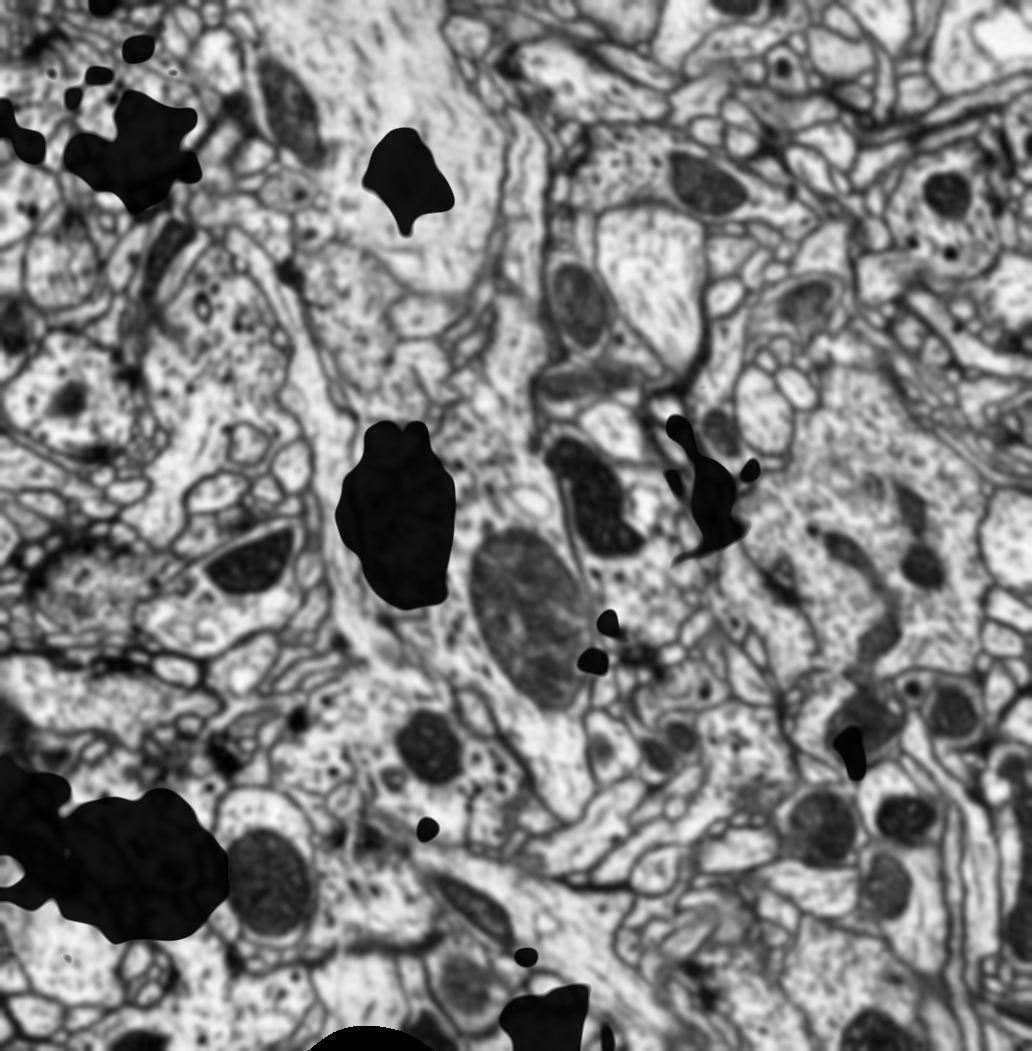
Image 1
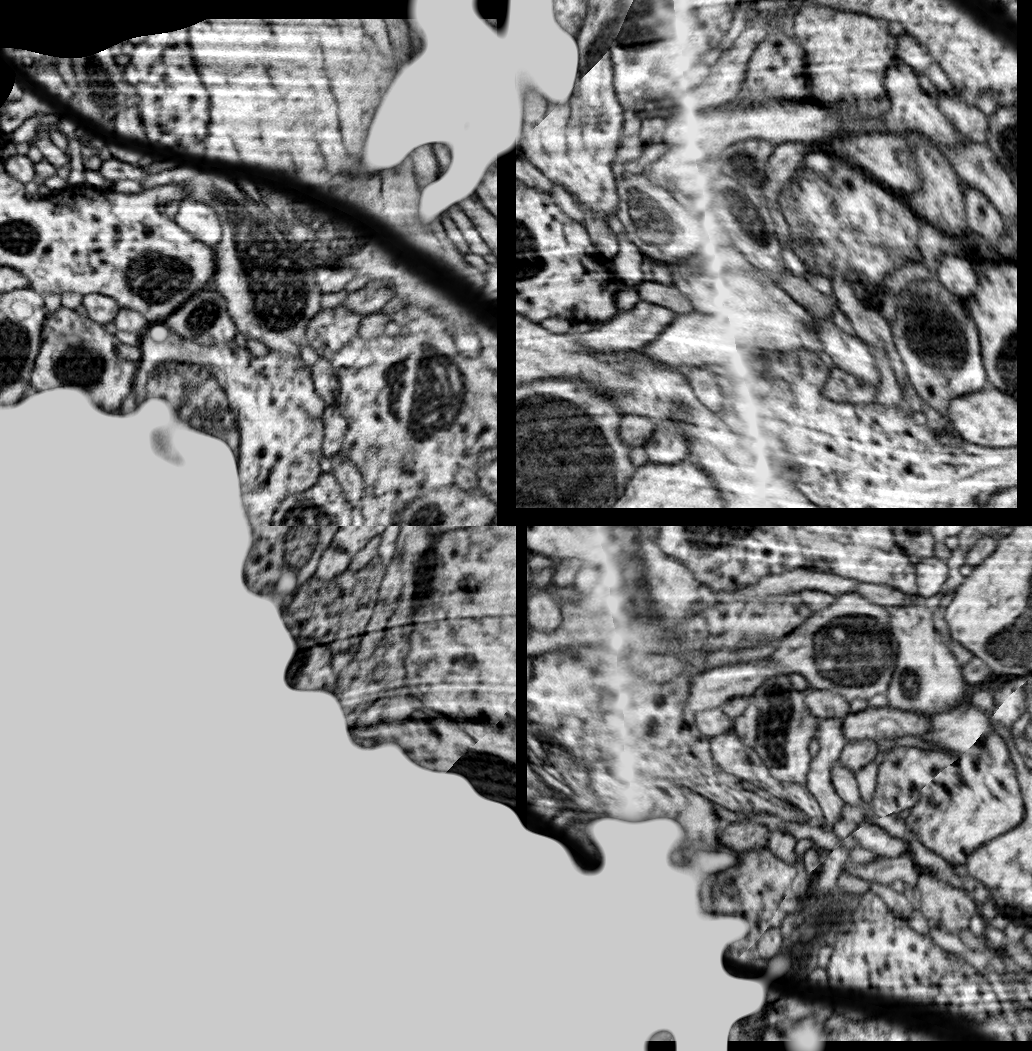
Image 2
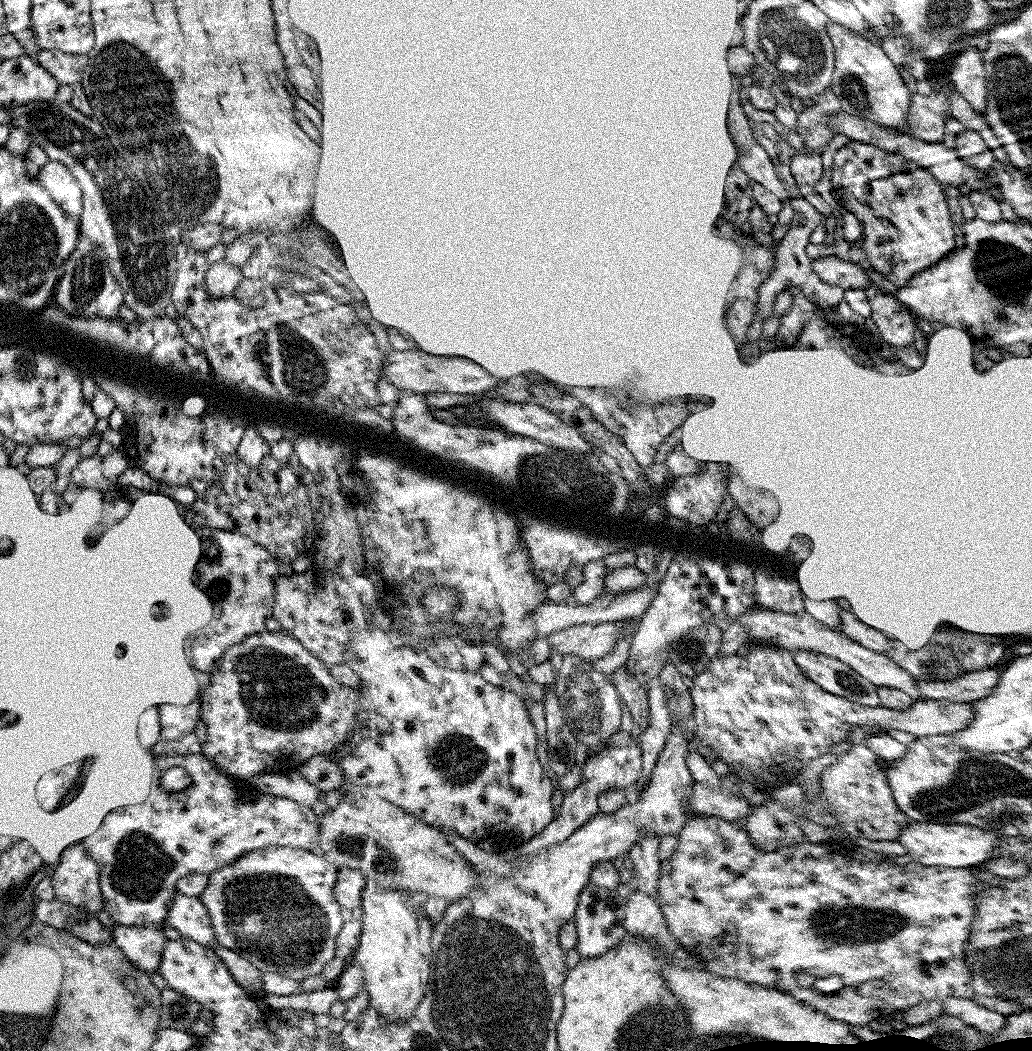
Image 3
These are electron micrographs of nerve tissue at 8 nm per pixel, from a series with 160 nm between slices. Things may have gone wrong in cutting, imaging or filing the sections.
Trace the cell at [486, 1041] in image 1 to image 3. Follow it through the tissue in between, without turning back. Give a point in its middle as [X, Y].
[613, 1010]

